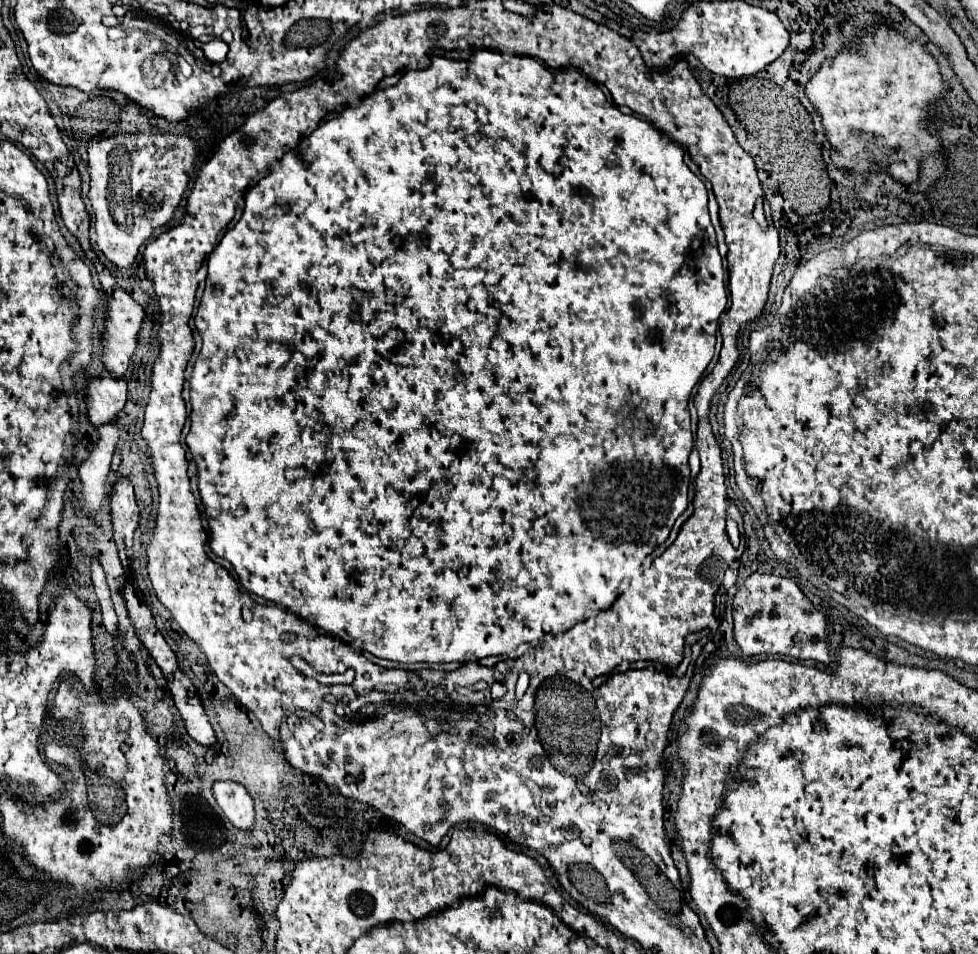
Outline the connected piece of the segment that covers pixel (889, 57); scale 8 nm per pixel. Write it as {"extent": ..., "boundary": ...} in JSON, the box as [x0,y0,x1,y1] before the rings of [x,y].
{"extent":[805,26,947,182],"boundary":[[[879,26],[873,32],[861,32],[859,44],[851,44],[851,48],[843,48],[843,52],[835,58],[825,60],[819,72],[805,86],[807,98],[823,118],[827,140],[833,146],[831,158],[835,166],[857,174],[879,170],[899,182],[915,182],[919,178],[919,164],[923,156],[937,154],[939,140],[927,132],[927,126],[921,120],[927,106],[935,98],[941,98],[945,90],[947,86],[933,56],[927,54],[919,42],[909,42],[889,26]]]}

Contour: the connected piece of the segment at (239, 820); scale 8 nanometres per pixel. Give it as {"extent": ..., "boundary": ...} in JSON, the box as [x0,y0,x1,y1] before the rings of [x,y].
{"extent":[213,782,255,830],"boundary":[[[215,782],[213,784],[213,796],[233,826],[237,826],[241,830],[249,830],[253,826],[253,818],[255,818],[253,800],[241,784]]]}

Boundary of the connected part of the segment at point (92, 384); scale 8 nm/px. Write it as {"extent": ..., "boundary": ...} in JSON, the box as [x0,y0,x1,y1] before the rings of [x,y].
{"extent":[85,376,127,426],"boundary":[[[99,376],[87,382],[85,386],[87,410],[89,420],[93,426],[109,424],[117,418],[119,410],[125,406],[127,400],[127,382],[125,378],[113,376]]]}

